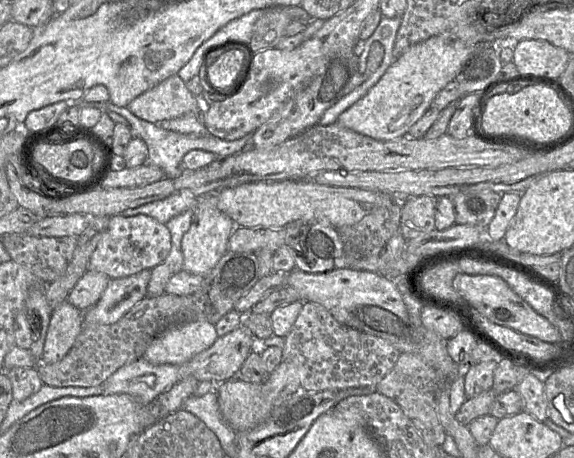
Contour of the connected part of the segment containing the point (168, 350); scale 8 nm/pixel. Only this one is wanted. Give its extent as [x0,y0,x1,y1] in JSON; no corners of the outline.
[142,321,217,365]

